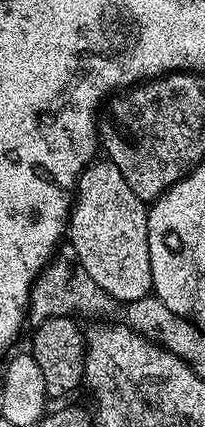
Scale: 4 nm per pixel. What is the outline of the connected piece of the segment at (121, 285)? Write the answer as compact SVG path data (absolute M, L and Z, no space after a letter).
M105 157L88 164L78 179L74 206L70 209L68 243L69 239L74 246L72 255L77 266L83 267L88 277L92 277L92 281L96 281L96 285L100 285L100 289L118 300L119 304L140 301L151 294L152 261L148 257L147 204L140 197L136 197L136 193L132 193L132 185L124 181L124 173L120 173L120 169L116 169L116 165Z

